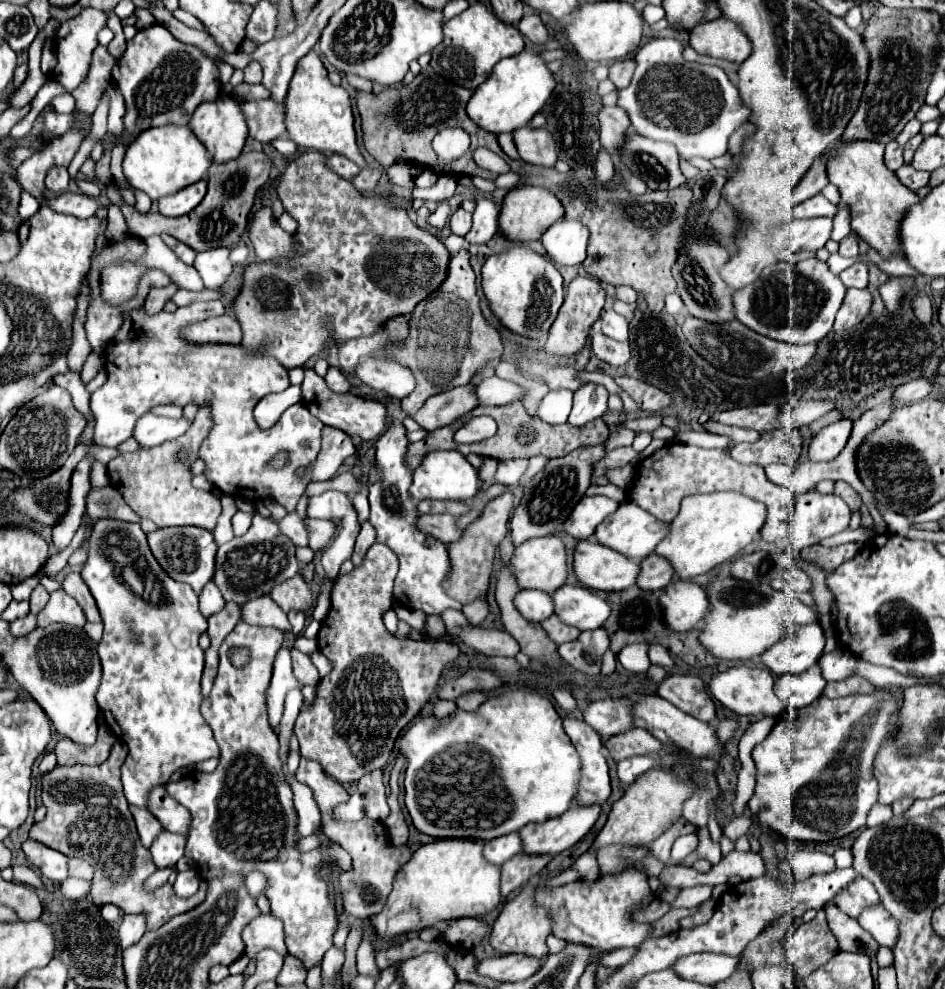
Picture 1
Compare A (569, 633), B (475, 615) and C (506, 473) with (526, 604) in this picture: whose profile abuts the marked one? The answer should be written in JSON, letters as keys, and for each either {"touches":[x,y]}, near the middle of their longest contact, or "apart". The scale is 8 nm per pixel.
{"A":{"touches":[546,618]},"B":"apart","C":"apart"}

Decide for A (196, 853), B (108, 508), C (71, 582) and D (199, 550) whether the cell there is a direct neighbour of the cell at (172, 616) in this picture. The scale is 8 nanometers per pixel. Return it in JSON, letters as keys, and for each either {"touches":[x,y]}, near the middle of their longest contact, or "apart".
{"A":{"touches":[209,726]},"B":{"touches":[117,519]},"C":{"touches":[91,594]},"D":{"touches":[165,571]}}

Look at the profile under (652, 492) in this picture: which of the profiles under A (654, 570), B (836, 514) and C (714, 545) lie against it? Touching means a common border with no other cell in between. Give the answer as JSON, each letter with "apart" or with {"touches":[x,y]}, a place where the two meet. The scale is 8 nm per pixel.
{"A":"apart","B":{"touches":[788,521]},"C":{"touches":[727,490]}}

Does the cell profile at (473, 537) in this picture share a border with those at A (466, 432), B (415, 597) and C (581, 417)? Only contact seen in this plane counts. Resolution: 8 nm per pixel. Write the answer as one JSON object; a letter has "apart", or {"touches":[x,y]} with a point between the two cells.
{"A":"apart","B":{"touches":[447,578]},"C":"apart"}

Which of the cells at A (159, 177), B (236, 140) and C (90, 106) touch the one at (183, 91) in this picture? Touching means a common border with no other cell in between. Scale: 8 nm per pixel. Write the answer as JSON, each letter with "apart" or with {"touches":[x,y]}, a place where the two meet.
{"A":{"touches":[162,125]},"B":{"touches":[199,105]},"C":{"touches":[112,70]}}

